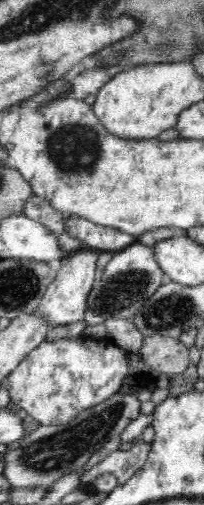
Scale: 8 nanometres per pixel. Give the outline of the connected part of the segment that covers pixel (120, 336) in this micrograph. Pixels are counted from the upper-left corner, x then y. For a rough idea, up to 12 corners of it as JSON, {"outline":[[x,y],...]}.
{"outline":[[108,318],[109,343],[139,354],[144,338],[131,319]]}

